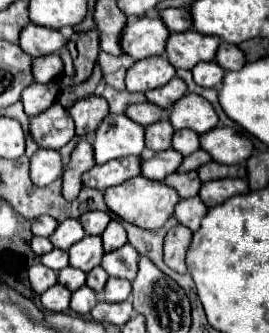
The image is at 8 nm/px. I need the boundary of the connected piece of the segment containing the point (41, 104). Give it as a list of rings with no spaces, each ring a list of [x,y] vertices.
[[[33,82],[21,94],[21,100],[23,100],[23,106],[25,106],[25,114],[37,116],[37,114],[45,112],[57,100],[57,94],[59,94],[59,84],[57,82],[49,82],[49,84]]]

